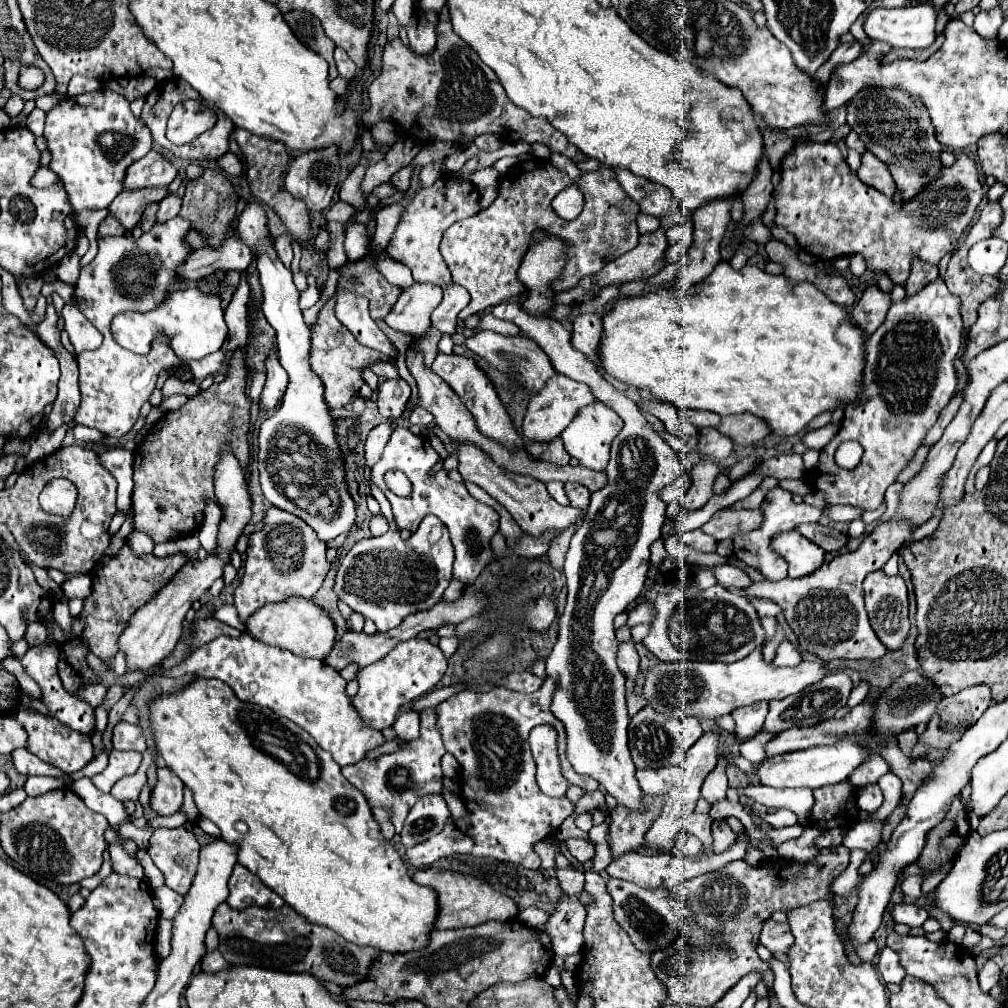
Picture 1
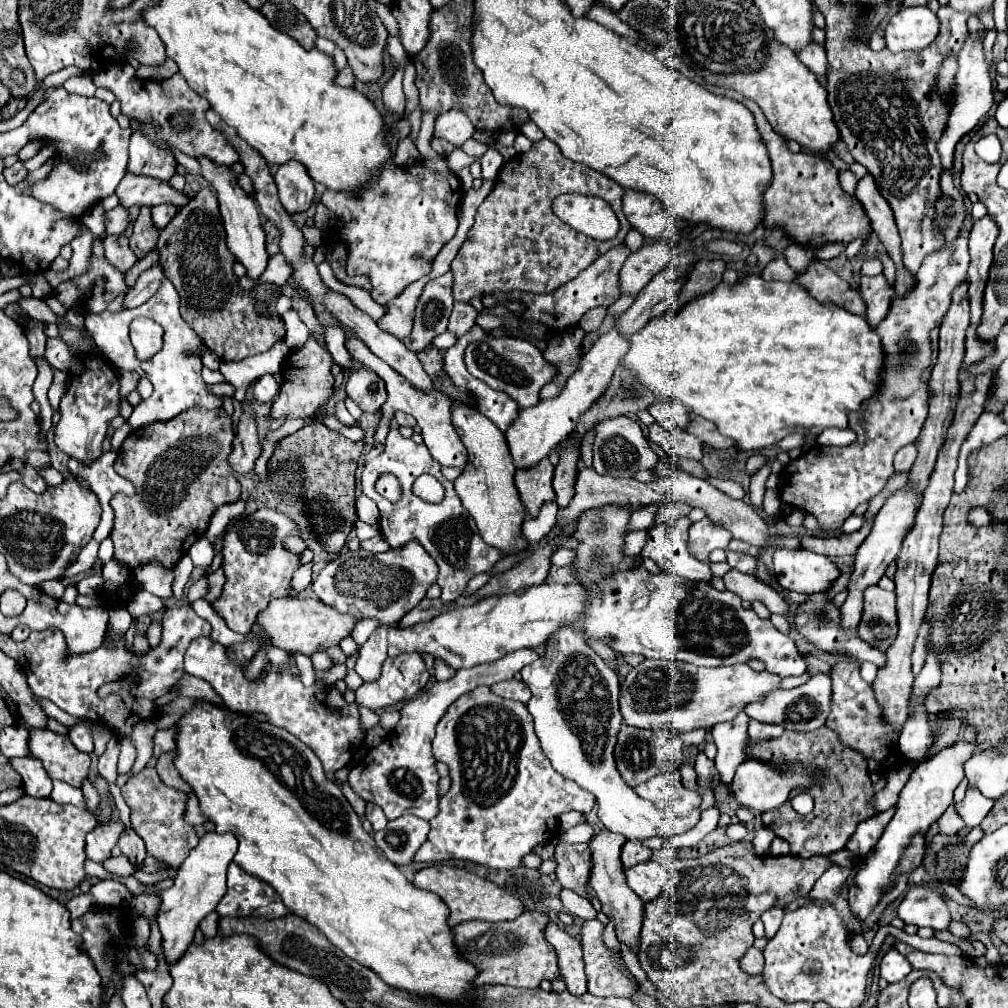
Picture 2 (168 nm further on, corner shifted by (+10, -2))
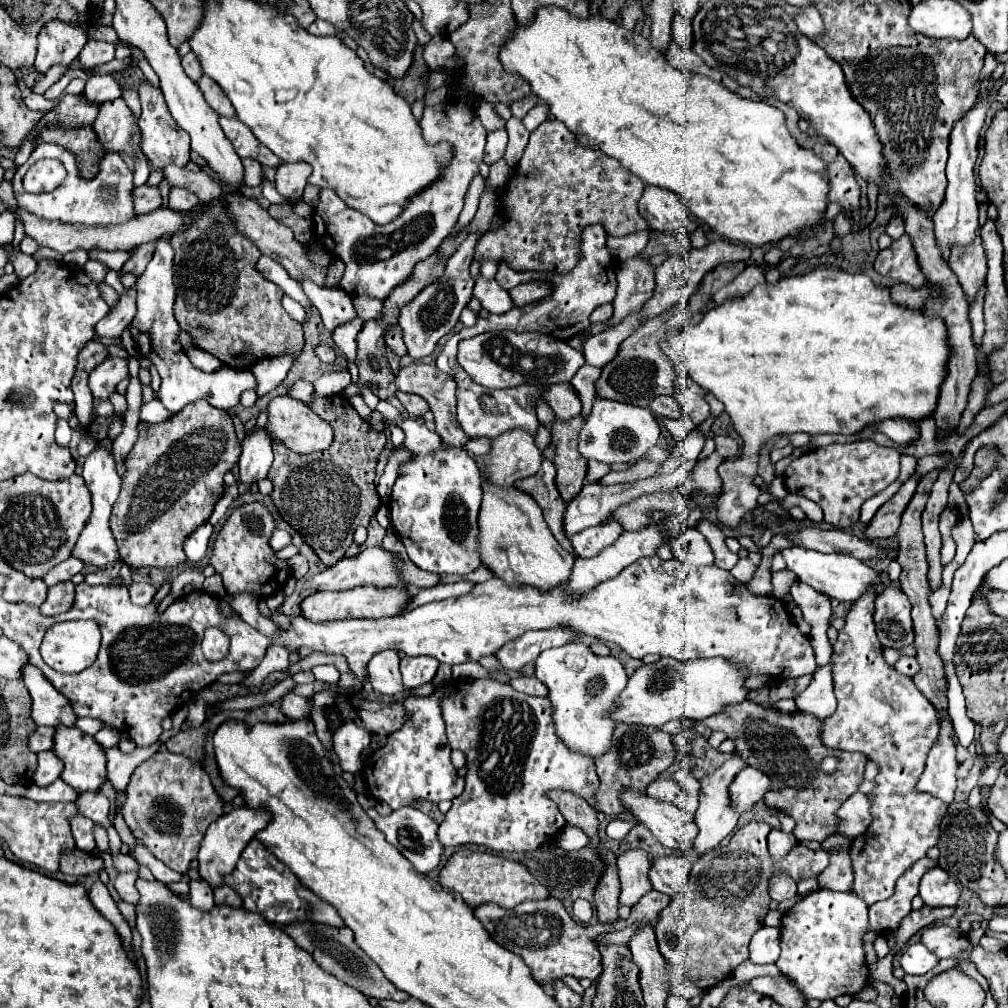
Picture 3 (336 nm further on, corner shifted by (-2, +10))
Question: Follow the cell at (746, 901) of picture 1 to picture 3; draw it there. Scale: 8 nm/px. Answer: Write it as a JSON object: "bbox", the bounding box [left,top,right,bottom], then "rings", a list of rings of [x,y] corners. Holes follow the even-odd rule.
{"bbox":[655,822,829,990],"rings":[[[749,822],[743,828],[739,828],[739,832],[733,834],[727,846],[717,846],[715,850],[695,860],[687,892],[673,896],[669,906],[661,910],[655,924],[657,944],[659,952],[667,960],[667,968],[671,970],[673,978],[683,976],[701,990],[709,990],[721,980],[725,980],[745,958],[749,958],[749,942],[753,934],[763,926],[763,918],[769,912],[769,900],[771,900],[767,894],[769,874],[773,870],[785,870],[793,880],[799,880],[799,878],[817,878],[819,872],[827,868],[829,854],[825,850],[809,850],[805,846],[795,846],[787,854],[787,858],[783,858],[773,866],[767,850],[767,834],[771,829],[767,822]]]}

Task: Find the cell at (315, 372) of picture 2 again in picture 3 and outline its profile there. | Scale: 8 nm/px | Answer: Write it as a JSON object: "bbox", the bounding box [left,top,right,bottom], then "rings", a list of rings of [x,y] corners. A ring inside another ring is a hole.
{"bbox":[267,396,333,454],"rings":[[[289,396],[273,398],[267,406],[267,434],[273,442],[281,442],[285,448],[297,452],[297,454],[309,454],[317,450],[327,450],[327,446],[333,442],[333,430],[327,422],[315,414],[305,402],[293,400]]]}

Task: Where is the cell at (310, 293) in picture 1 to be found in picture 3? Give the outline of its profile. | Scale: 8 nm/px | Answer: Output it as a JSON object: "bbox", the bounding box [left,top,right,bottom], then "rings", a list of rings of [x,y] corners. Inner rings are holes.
{"bbox":[251,356,293,398],"rings":[[[281,356],[281,358],[275,358],[275,360],[259,360],[255,362],[255,366],[251,368],[255,380],[257,380],[257,398],[269,394],[271,390],[275,390],[287,376],[289,368],[293,366],[291,358],[289,356]]]}

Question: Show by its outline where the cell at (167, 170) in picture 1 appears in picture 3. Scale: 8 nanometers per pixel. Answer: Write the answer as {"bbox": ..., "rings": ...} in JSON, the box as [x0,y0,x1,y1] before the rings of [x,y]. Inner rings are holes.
{"bbox":[139,82,189,168],"rings":[[[141,82],[141,84],[139,84],[139,100],[141,100],[141,118],[139,118],[139,128],[141,128],[141,134],[143,134],[141,150],[143,150],[143,152],[145,152],[145,156],[149,158],[151,166],[153,166],[153,168],[165,168],[165,166],[169,166],[169,164],[185,166],[185,164],[189,162],[189,136],[185,134],[185,130],[181,130],[181,128],[173,122],[173,118],[171,118],[171,114],[169,114],[169,110],[167,110],[167,106],[165,106],[165,102],[163,102],[163,98],[161,98],[159,88],[155,88],[155,86],[153,86],[153,84],[149,84],[149,82]]]}

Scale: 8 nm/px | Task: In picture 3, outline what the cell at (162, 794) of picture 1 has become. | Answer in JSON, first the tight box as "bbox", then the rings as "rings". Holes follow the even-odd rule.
{"bbox":[123,750,223,874],"rings":[[[159,750],[135,768],[127,786],[123,818],[131,834],[165,866],[185,874],[197,858],[201,840],[211,822],[223,816],[223,800],[217,796],[203,766],[185,754]]]}

